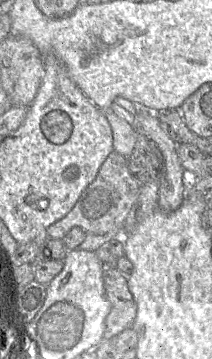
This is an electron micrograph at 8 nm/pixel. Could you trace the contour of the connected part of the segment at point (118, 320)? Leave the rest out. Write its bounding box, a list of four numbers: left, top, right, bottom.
[103,269,136,340]

